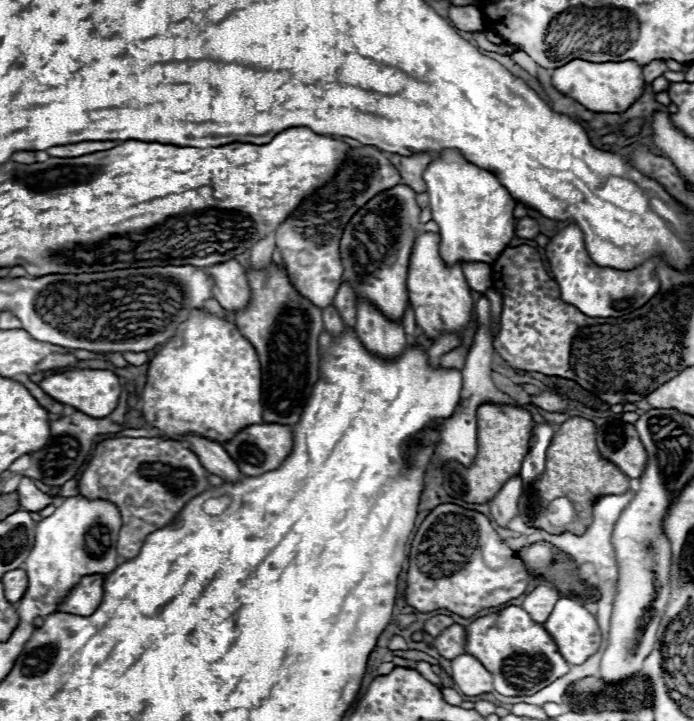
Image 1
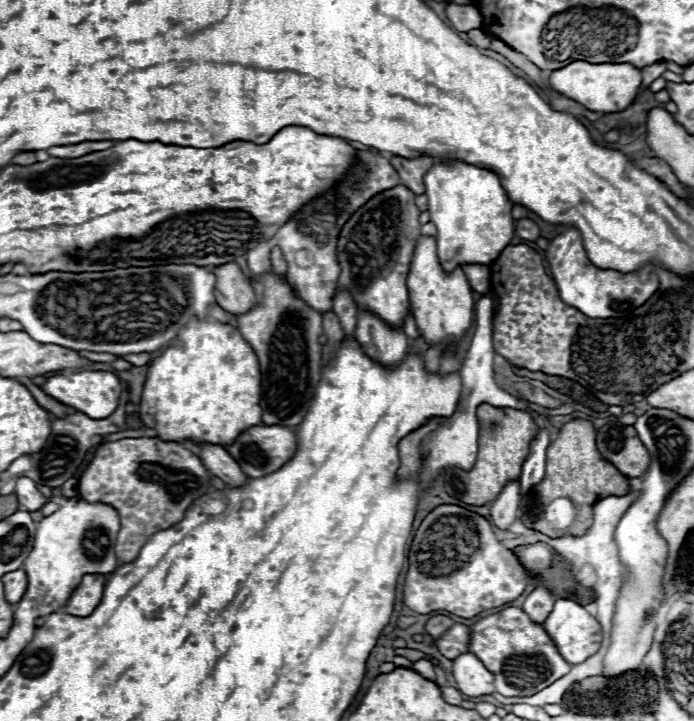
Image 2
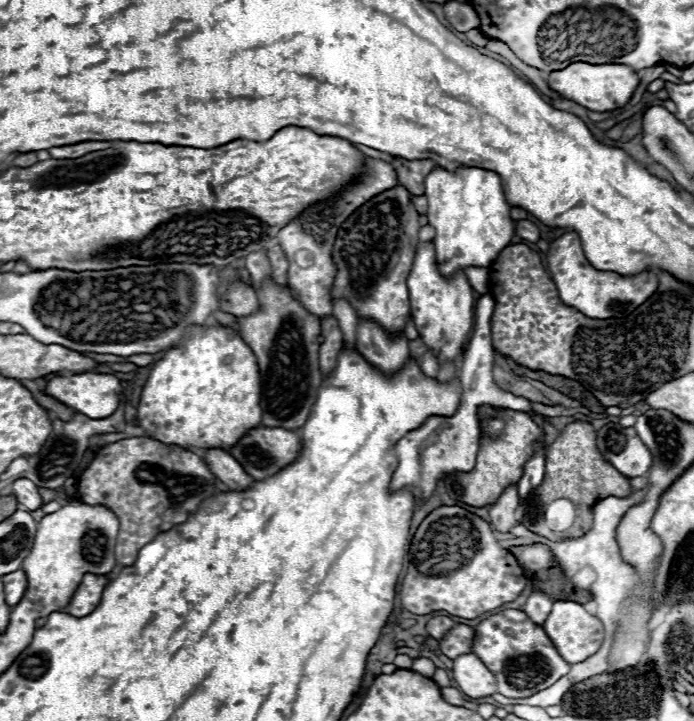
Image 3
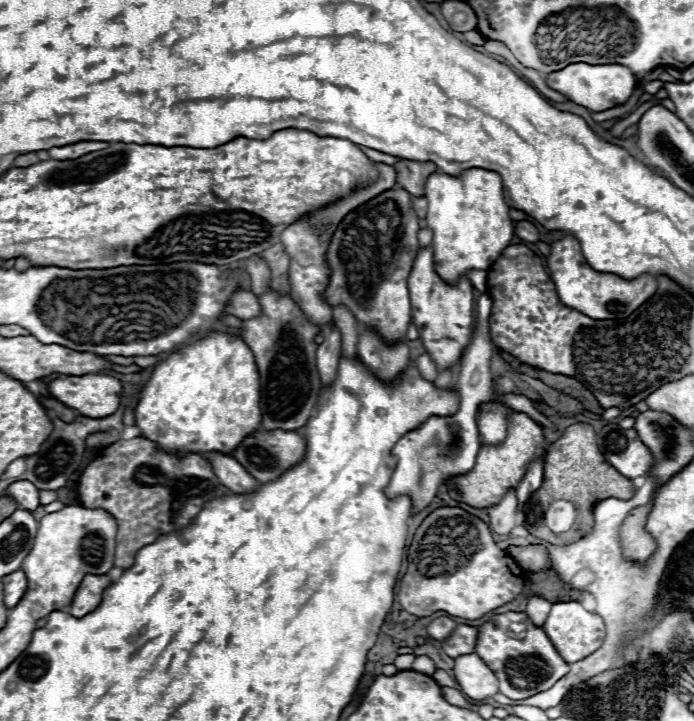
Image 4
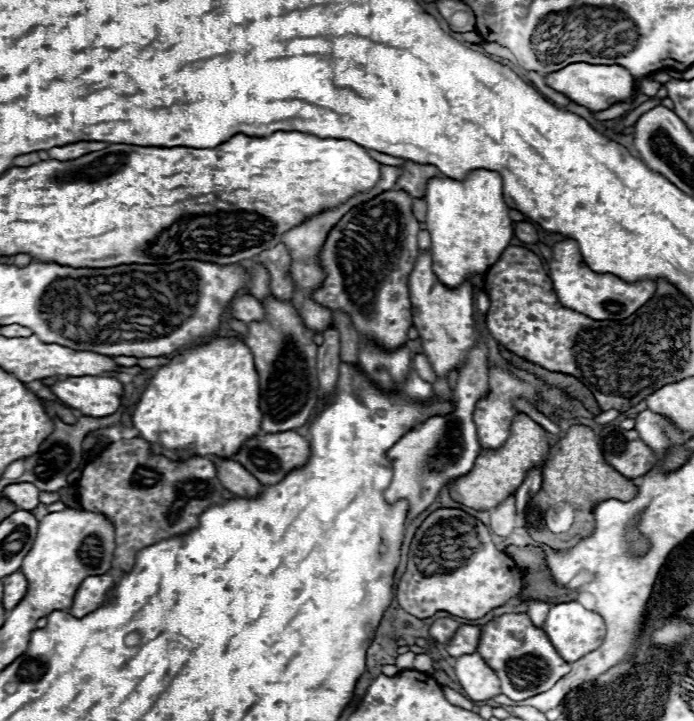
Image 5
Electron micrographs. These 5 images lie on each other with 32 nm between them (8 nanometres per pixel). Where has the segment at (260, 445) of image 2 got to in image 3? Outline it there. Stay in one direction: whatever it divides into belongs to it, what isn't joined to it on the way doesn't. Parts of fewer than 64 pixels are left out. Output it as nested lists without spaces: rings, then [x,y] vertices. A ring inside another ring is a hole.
[[[260,426],[230,448],[230,454],[252,478],[272,478],[300,456],[300,436],[294,430]]]

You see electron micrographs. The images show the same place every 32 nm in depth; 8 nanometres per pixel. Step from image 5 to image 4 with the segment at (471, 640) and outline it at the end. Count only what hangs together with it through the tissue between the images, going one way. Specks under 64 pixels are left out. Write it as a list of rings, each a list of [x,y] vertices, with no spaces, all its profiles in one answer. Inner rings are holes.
[[[460,624],[452,632],[452,636],[442,644],[442,648],[450,658],[458,658],[460,654],[472,654],[474,646],[476,646],[476,638],[478,638],[478,628],[476,626]]]

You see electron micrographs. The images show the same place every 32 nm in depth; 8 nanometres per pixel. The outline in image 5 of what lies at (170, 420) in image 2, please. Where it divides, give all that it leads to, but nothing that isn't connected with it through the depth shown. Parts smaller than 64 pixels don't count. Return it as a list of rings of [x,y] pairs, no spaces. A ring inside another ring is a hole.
[[[218,336],[174,354],[168,366],[158,368],[132,414],[132,426],[138,430],[138,436],[150,444],[152,454],[172,458],[172,462],[190,458],[192,454],[200,458],[232,458],[236,450],[240,450],[240,446],[252,438],[252,434],[260,432],[260,422],[260,384],[252,352],[238,338]]]

